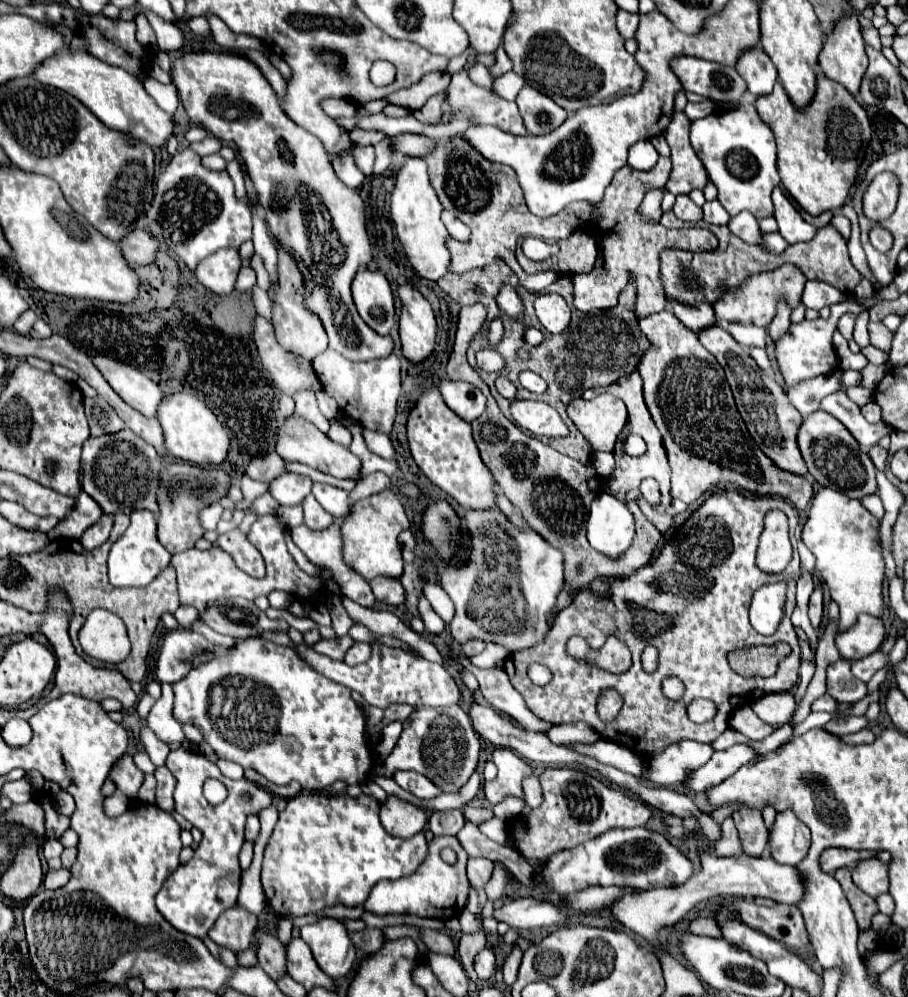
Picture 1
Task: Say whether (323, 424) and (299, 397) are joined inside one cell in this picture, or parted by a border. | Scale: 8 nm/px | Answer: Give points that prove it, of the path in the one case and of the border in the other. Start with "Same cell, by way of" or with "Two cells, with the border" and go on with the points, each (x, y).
Same cell, by way of (308, 411)

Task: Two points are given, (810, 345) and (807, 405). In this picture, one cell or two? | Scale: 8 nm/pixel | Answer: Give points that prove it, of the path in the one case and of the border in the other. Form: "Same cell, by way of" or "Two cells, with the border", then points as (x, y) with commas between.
Two cells, with the border (786, 388), (792, 388), (802, 381), (813, 379), (817, 376), (832, 374), (839, 368)

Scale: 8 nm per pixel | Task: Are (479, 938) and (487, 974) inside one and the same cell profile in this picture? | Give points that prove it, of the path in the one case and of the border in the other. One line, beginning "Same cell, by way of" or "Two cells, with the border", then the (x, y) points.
Two cells, with the border (480, 982), (479, 976), (477, 976), (477, 973), (475, 972), (475, 956), (480, 951), (483, 951), (483, 948), (486, 948), (488, 945)

